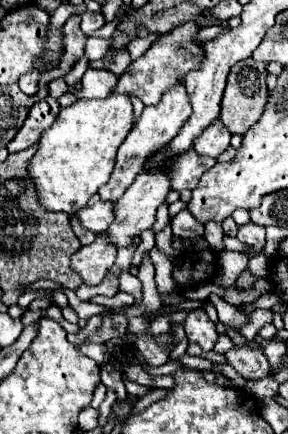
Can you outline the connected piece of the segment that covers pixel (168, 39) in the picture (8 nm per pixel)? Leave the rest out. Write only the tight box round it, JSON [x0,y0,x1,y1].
[112,21,202,105]

